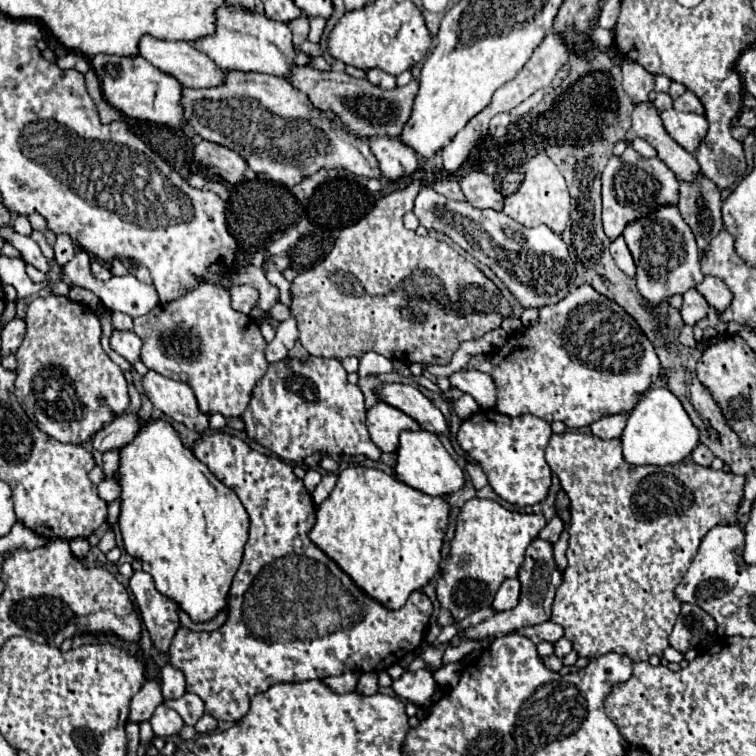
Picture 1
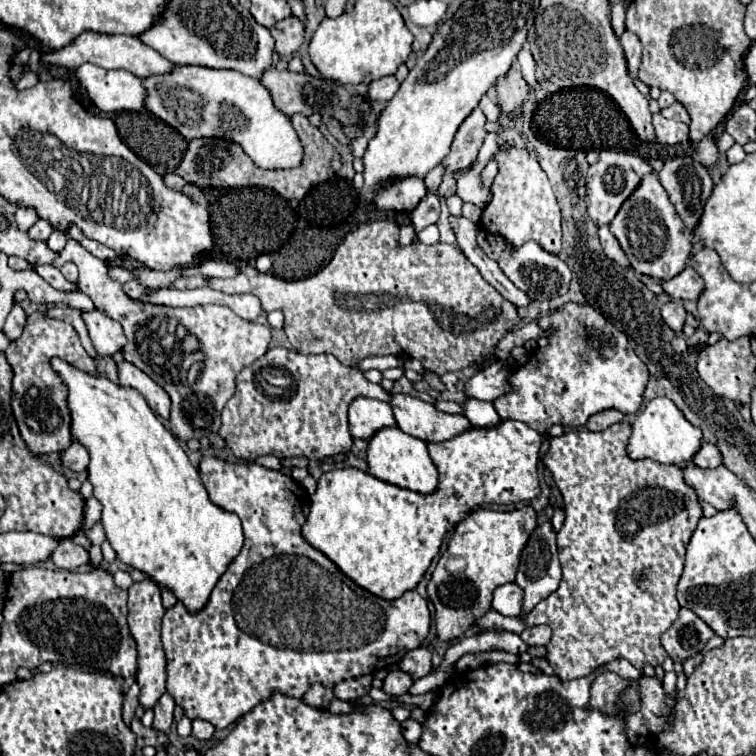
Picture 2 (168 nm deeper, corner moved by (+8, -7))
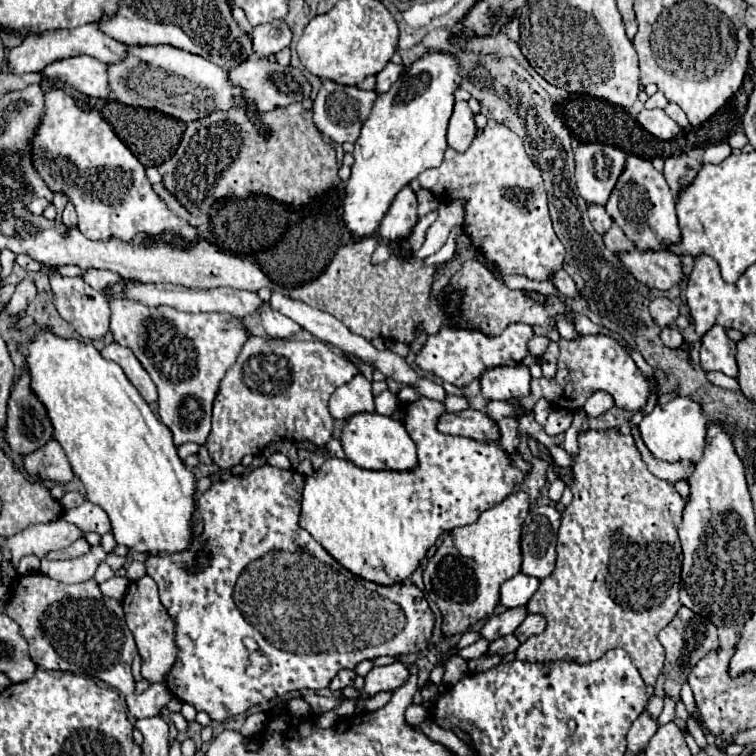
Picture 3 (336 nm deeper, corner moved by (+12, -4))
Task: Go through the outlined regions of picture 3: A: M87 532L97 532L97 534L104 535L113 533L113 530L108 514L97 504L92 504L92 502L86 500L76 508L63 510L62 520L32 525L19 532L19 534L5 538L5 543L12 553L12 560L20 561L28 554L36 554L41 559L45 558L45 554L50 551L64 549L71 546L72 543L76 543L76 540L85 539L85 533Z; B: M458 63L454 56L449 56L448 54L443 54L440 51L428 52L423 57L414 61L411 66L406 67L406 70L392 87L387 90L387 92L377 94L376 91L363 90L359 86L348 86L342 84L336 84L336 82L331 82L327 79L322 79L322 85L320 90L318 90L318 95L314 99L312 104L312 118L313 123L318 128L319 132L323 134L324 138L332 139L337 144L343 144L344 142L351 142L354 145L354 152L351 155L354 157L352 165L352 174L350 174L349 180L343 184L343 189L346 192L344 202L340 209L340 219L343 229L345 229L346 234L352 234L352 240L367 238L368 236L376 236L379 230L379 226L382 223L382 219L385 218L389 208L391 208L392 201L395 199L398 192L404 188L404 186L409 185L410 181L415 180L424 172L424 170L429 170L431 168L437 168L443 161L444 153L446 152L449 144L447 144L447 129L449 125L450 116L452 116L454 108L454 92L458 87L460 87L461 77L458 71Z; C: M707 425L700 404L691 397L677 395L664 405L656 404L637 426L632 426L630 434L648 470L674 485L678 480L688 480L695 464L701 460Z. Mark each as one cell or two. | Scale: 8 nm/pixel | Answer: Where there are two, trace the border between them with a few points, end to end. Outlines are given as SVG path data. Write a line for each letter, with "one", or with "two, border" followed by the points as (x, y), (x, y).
A: two, border (62, 520), (70, 521), (85, 532)
B: two, border (378, 94), (361, 125), (358, 137), (353, 143)
C: two, border (637, 426), (643, 443), (658, 458), (671, 462), (689, 462), (694, 465)

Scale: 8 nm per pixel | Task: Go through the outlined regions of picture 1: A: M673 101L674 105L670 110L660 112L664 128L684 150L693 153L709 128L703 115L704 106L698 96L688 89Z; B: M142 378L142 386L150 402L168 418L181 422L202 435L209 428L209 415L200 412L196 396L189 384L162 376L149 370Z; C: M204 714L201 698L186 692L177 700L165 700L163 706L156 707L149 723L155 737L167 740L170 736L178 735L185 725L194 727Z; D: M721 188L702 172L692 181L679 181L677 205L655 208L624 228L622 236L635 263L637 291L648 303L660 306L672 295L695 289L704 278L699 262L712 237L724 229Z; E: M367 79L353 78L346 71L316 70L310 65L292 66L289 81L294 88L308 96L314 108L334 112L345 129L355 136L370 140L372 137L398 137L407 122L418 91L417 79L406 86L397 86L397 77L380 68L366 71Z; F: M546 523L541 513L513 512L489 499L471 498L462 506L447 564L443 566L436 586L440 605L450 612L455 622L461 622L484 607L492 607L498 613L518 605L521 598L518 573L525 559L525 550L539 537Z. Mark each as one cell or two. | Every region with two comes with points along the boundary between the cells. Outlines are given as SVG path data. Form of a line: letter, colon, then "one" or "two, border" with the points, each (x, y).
A: two, border (672, 107), (687, 111), (702, 115)
B: one
C: two, border (163, 706), (171, 707), (180, 716), (184, 725)
D: two, border (677, 205), (679, 213), (693, 234), (700, 253)
E: two, border (366, 79), (382, 90), (397, 86)
F: two, border (517, 577), (507, 578), (499, 586), (491, 601), (491, 606)

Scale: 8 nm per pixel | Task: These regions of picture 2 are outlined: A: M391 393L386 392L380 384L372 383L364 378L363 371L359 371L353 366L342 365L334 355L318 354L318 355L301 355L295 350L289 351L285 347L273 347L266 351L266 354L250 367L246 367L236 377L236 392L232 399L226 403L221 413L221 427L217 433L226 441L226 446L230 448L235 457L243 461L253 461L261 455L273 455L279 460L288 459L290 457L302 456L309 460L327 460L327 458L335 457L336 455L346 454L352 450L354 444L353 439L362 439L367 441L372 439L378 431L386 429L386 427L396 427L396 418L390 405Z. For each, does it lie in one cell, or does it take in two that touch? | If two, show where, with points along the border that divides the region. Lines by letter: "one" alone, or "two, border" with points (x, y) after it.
A: two, border (389, 402), (373, 397), (357, 397), (347, 408), (347, 425), (353, 438)

